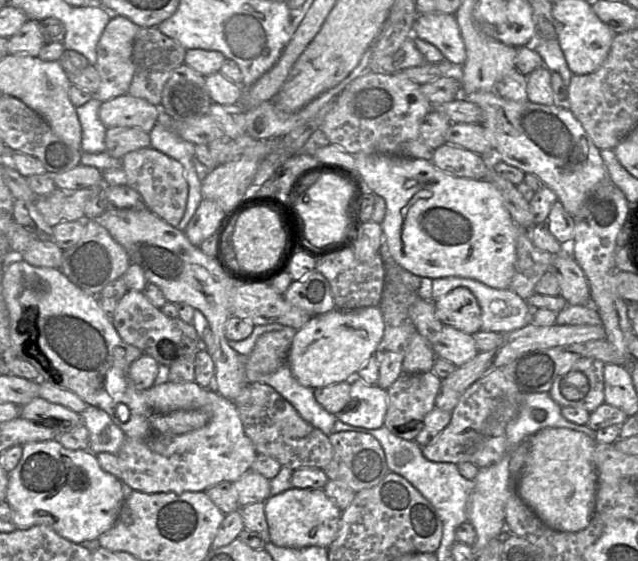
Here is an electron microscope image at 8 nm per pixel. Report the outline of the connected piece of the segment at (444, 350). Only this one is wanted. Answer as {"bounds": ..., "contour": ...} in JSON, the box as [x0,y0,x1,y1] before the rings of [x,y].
{"bounds":[433,325,479,367],"contour":[[[443,325],[433,349],[437,357],[453,363],[456,367],[479,354],[473,335],[448,325]]]}

